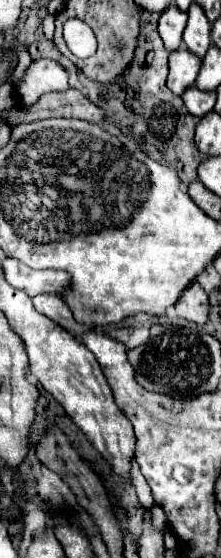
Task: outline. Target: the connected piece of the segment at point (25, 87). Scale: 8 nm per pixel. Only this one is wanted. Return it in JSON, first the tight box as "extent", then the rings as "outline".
{"extent":[17,59,69,105],"outline":[[[37,59],[27,69],[23,81],[17,85],[17,95],[21,105],[33,105],[43,93],[69,89],[67,71],[51,59]]]}

